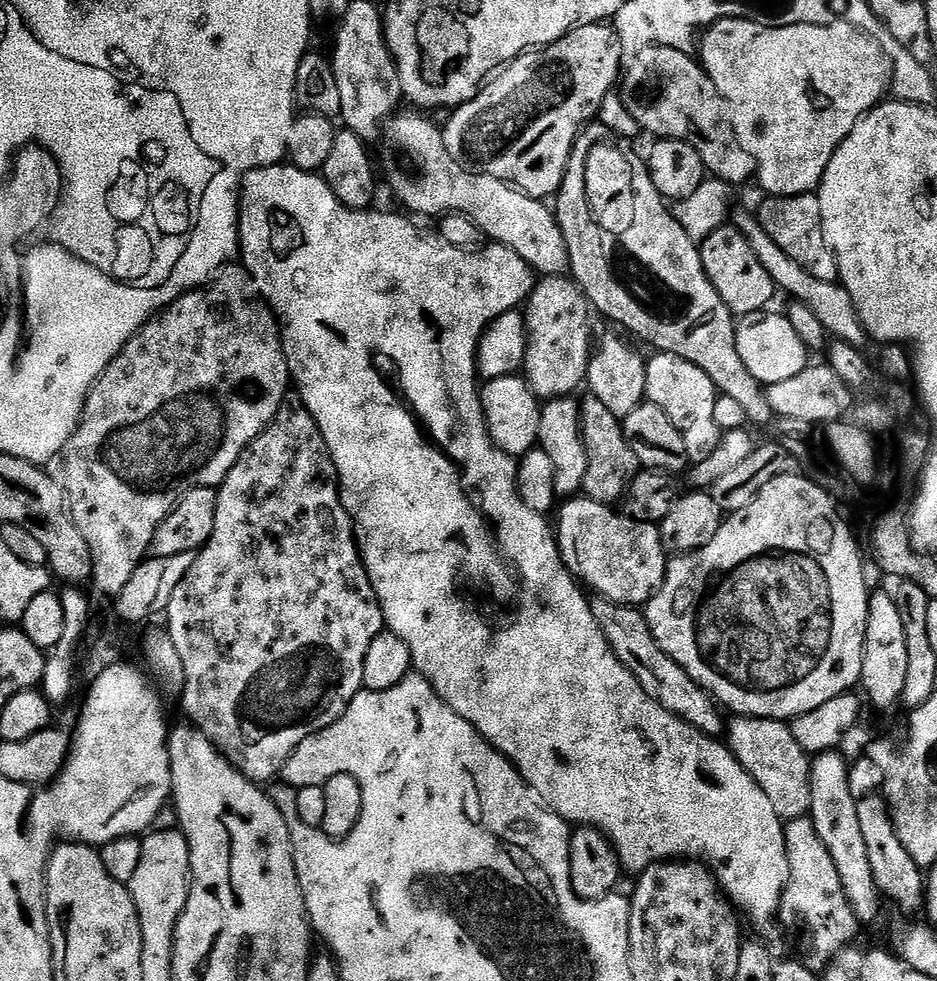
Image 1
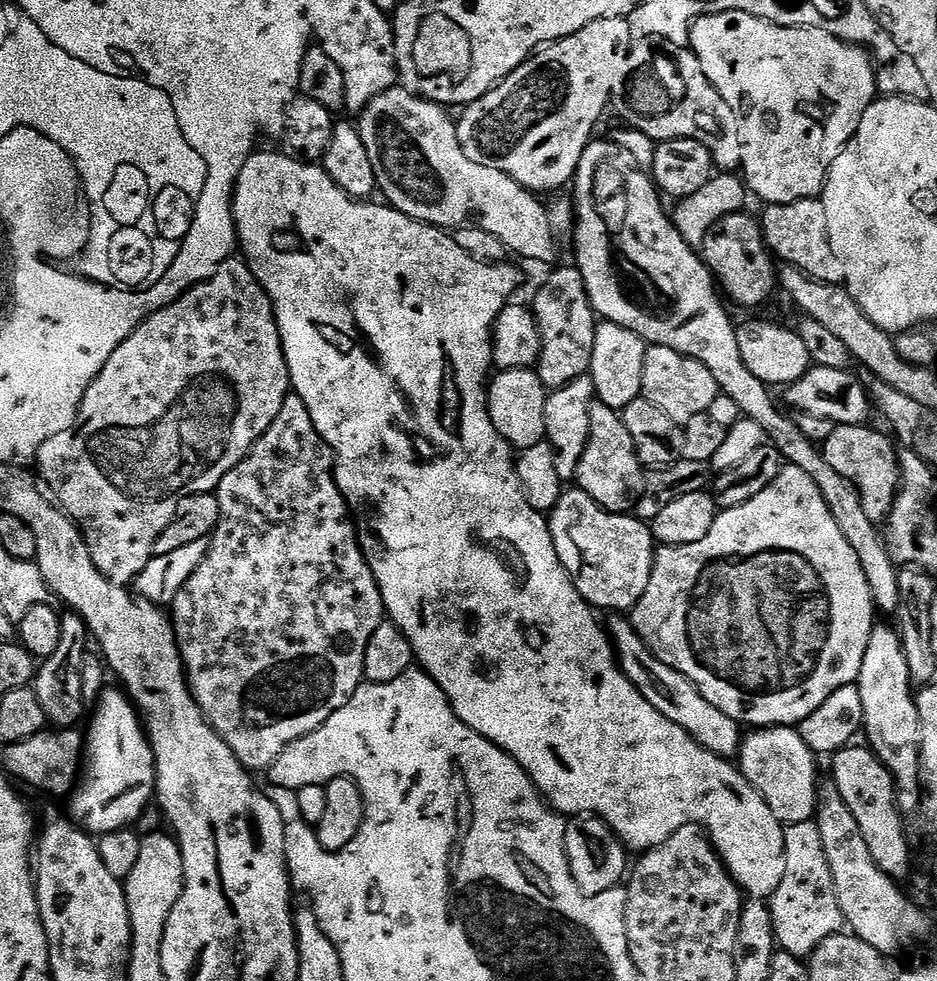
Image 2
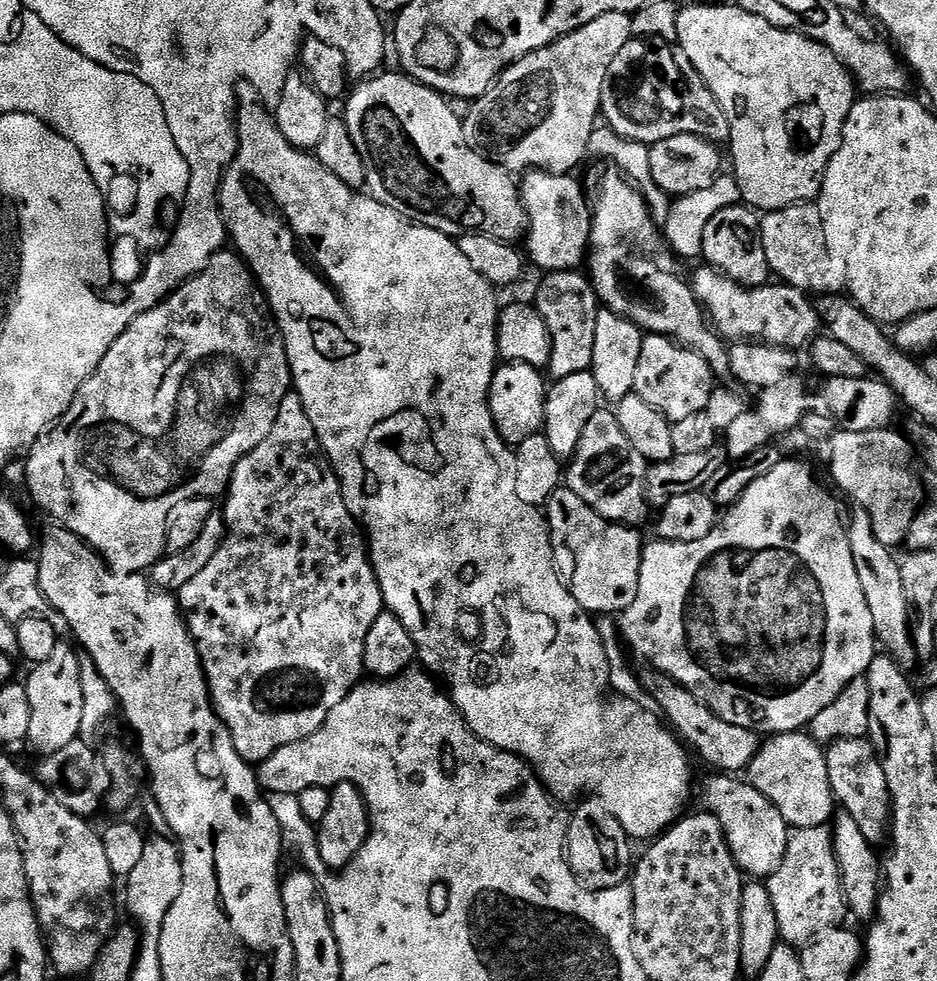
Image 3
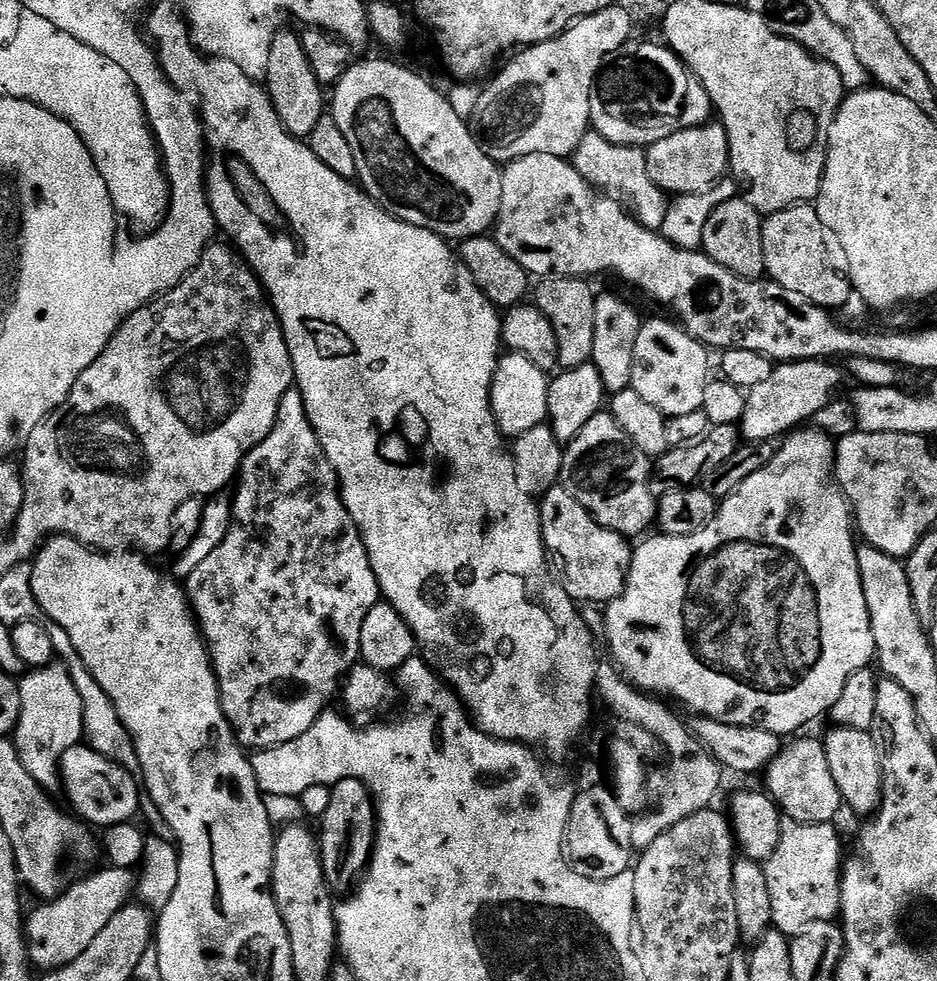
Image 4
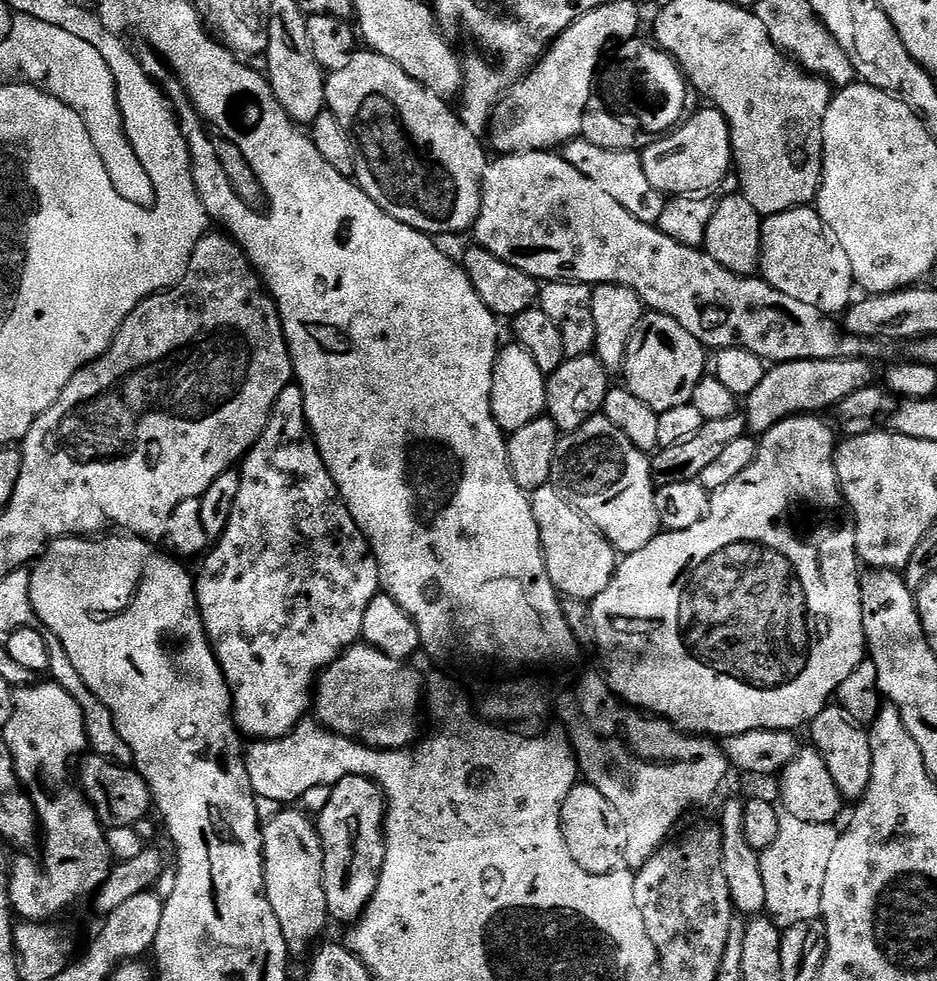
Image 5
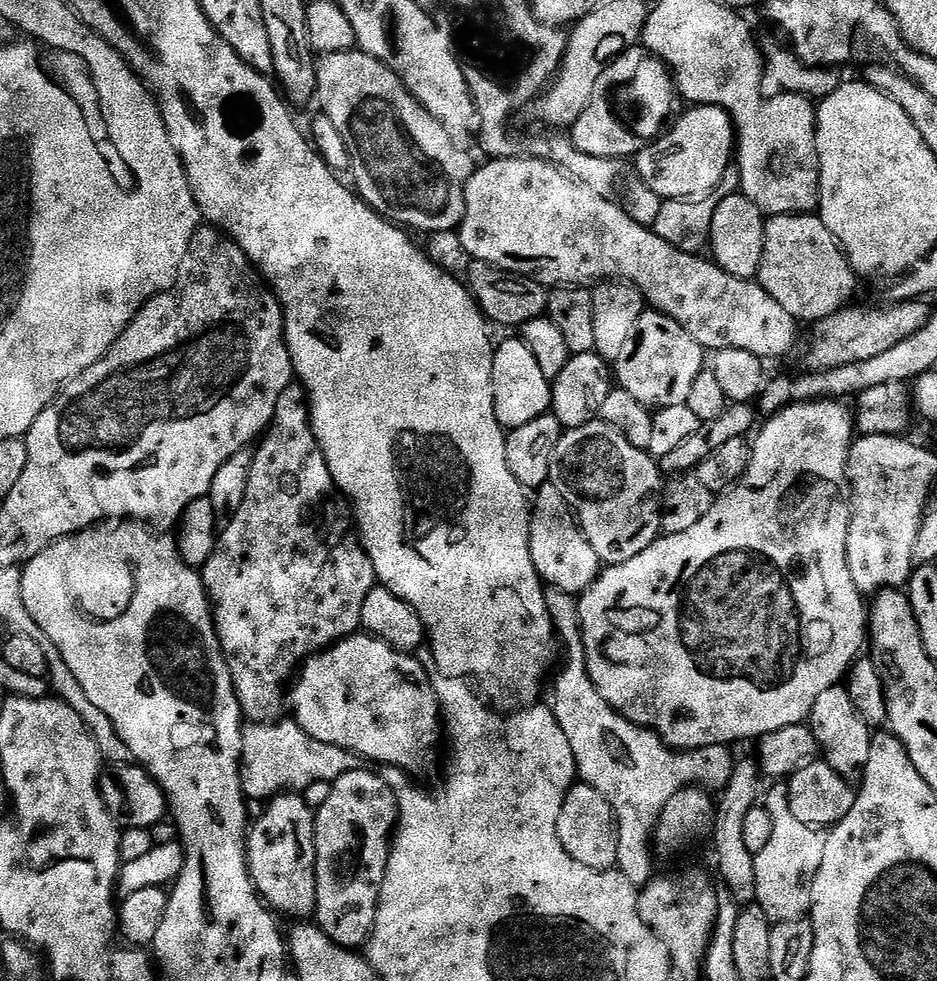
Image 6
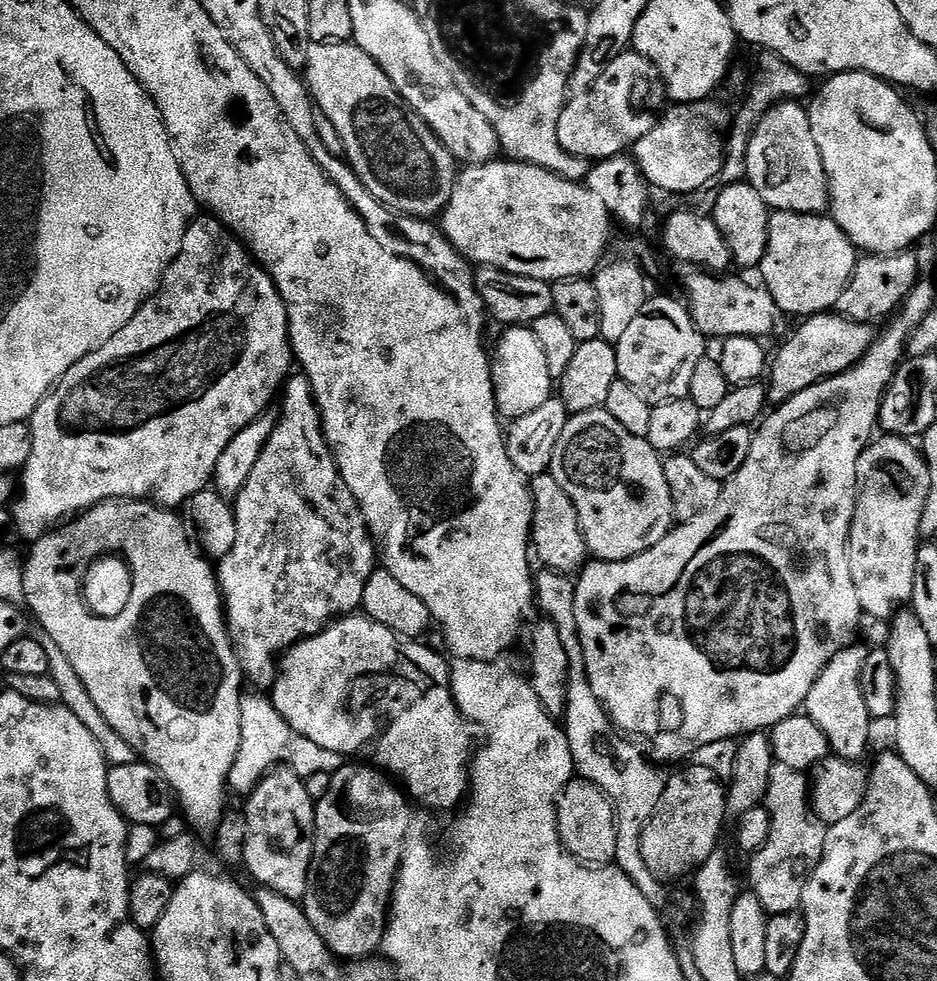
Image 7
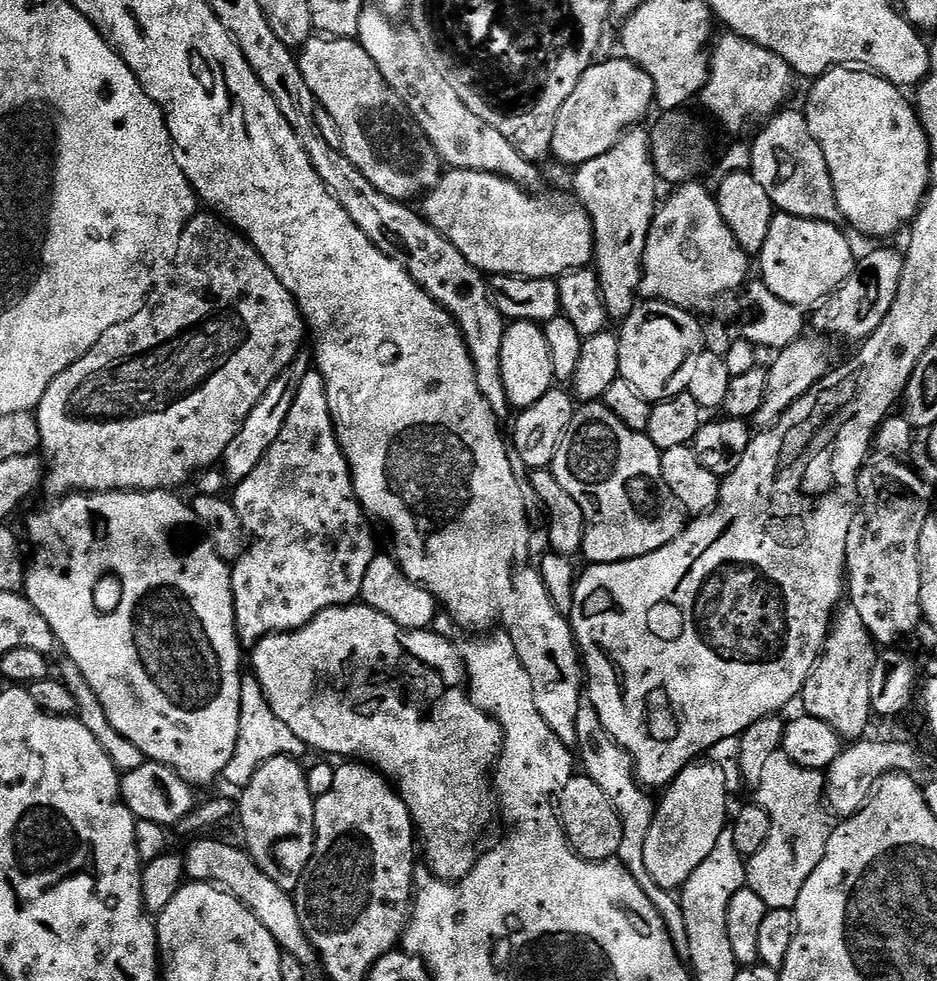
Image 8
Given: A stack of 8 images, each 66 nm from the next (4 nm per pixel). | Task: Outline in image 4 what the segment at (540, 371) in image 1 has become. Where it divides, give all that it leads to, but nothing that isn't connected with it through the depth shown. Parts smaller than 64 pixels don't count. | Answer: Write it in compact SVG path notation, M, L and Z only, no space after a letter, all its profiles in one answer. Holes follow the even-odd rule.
M549 276L535 285L534 303L550 318L554 326L554 338L558 338L558 358L561 369L577 368L589 363L594 350L594 306L597 293L587 279L578 276Z

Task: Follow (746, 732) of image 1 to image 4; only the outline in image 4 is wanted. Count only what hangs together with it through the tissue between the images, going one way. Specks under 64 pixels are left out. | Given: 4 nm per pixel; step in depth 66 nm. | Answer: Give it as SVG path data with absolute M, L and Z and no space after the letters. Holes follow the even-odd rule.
M819 739L796 740L793 744L785 743L778 755L768 763L766 777L768 776L767 795L771 796L777 808L787 819L799 824L832 824L835 816L842 812L842 801L838 786L834 786L834 777L830 775L830 766L826 763L826 750Z

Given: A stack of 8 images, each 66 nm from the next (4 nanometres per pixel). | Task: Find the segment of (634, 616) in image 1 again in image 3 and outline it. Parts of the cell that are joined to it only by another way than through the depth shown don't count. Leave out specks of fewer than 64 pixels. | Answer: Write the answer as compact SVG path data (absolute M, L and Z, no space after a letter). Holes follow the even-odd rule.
M655 670L644 671L648 672L639 673L644 691L652 696L663 719L695 755L697 752L712 770L719 770L724 774L740 774L747 769L748 763L754 758L762 743L757 733L746 730L746 726L734 726L718 718L718 714L714 714L710 706L706 706L678 682L674 682L674 678Z

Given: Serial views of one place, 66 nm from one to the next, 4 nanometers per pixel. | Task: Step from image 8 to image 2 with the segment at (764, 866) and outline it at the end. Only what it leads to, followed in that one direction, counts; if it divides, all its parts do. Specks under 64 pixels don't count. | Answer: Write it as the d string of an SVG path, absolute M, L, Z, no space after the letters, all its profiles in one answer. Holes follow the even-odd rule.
M812 820L785 827L784 853L786 874L782 874L778 890L770 897L774 934L783 951L808 958L818 945L826 942L826 938L837 935L845 927L844 915L838 906L830 862L826 862L822 834Z

